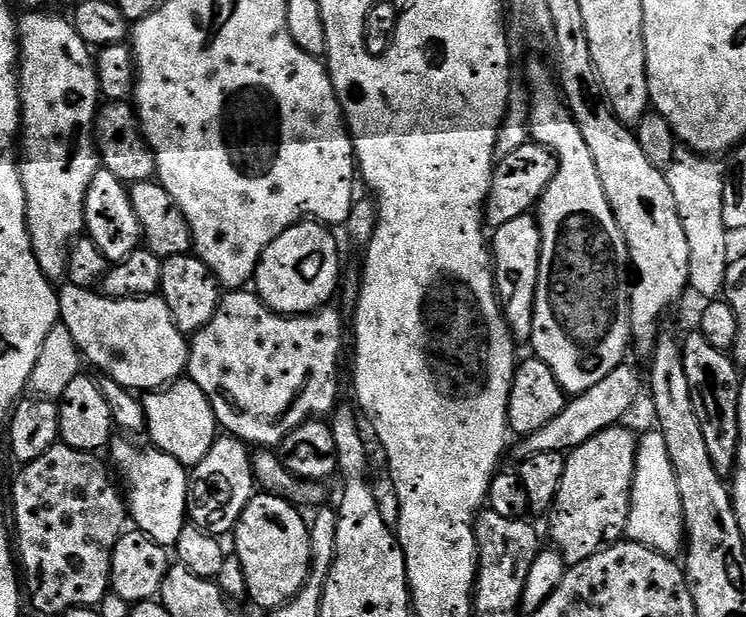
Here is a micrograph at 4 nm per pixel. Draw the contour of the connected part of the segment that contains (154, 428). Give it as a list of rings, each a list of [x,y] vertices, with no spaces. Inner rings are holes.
[[[181,378],[174,386],[145,395],[142,403],[147,416],[147,435],[152,435],[151,443],[158,446],[161,452],[168,452],[170,458],[181,461],[189,470],[206,458],[210,445],[216,441],[218,425],[206,394],[192,379]]]

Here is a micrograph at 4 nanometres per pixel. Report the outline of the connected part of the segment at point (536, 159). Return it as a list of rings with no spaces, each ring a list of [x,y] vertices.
[[[535,142],[518,146],[514,154],[500,156],[492,172],[492,192],[486,205],[487,223],[493,229],[498,229],[506,222],[514,222],[514,218],[529,215],[539,205],[550,182],[554,182],[554,174],[558,174],[559,169],[556,154]]]

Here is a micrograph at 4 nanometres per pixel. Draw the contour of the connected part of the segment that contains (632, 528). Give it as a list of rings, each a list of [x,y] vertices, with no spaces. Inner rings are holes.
[[[658,430],[641,435],[636,447],[636,473],[632,483],[627,539],[646,546],[663,556],[679,557],[686,548],[682,494],[678,492],[678,478],[666,450],[666,438]]]

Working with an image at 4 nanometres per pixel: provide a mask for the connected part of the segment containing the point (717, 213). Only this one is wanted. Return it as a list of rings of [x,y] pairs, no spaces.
[[[680,148],[665,173],[667,184],[674,194],[679,220],[690,245],[689,287],[704,296],[703,298],[717,297],[723,291],[730,259],[730,234],[722,220],[722,194],[725,193],[727,165],[718,160],[721,159]]]

